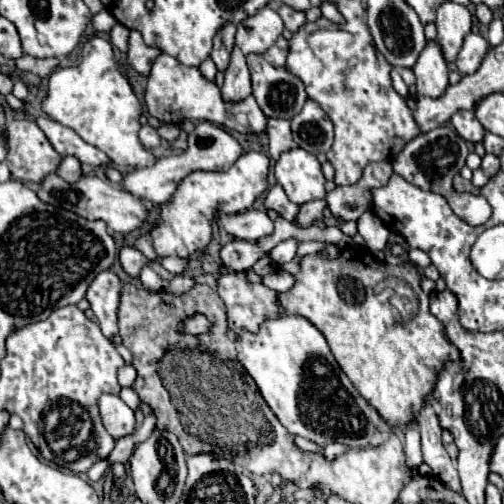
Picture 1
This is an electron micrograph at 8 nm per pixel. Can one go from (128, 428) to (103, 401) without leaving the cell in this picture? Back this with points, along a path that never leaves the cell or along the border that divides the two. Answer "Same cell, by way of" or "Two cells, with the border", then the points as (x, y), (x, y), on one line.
Same cell, by way of (129, 427), (121, 409)

